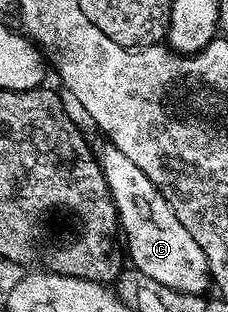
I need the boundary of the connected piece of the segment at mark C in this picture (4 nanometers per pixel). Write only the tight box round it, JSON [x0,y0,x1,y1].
[99,141,212,294]

